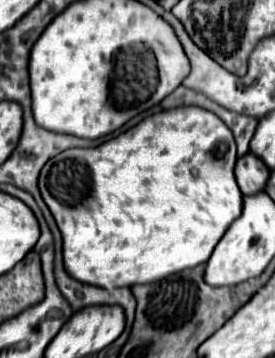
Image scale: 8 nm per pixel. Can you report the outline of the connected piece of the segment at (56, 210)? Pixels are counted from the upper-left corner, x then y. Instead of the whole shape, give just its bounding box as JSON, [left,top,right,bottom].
[40,107,242,289]

